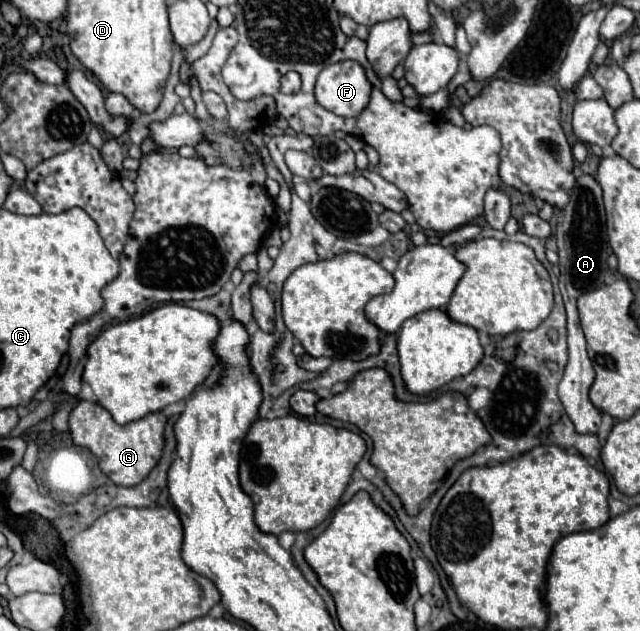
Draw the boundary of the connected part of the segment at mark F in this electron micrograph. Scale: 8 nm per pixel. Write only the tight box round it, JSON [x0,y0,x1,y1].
[314,59,370,117]

